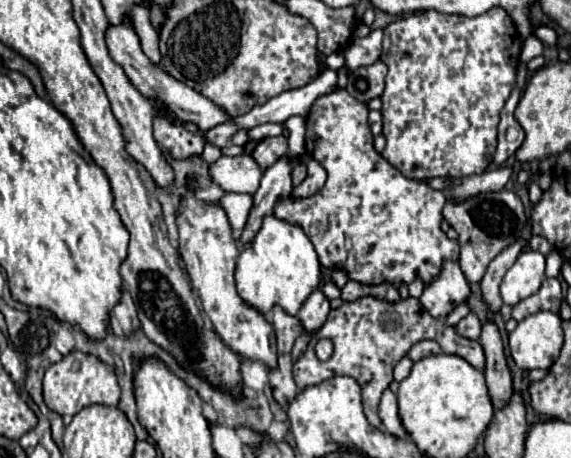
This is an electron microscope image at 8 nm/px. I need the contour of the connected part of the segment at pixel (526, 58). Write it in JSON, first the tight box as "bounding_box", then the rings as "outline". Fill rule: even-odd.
{"bounding_box":[520,36,542,62],"outline":[[[528,36],[524,40],[524,44],[522,44],[522,56],[520,56],[520,60],[522,62],[530,62],[532,58],[536,58],[540,54],[542,54],[542,42],[536,36]]]}

